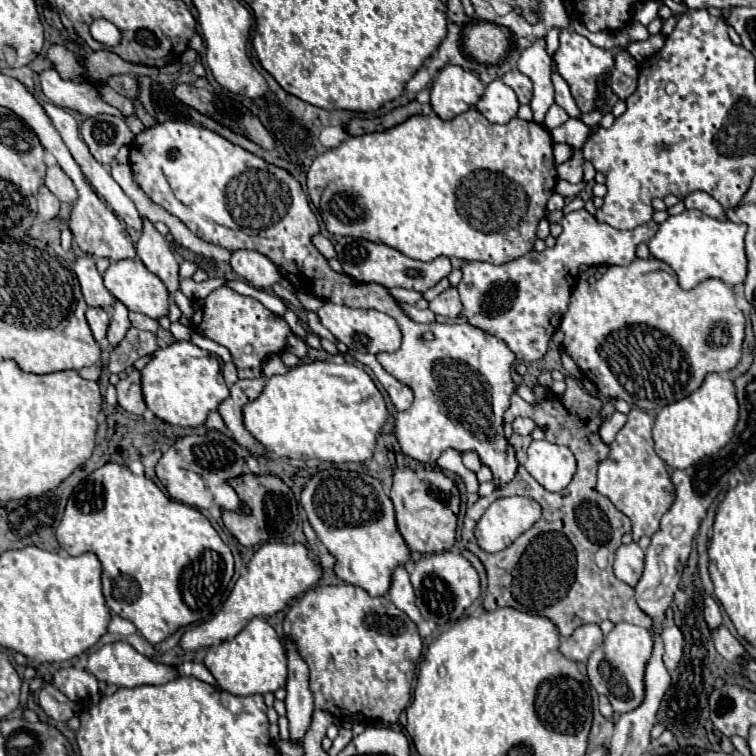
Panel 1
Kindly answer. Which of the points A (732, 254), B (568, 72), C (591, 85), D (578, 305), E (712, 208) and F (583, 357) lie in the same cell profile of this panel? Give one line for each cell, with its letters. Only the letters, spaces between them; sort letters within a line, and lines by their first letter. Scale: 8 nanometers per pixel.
A
B C
D F
E

